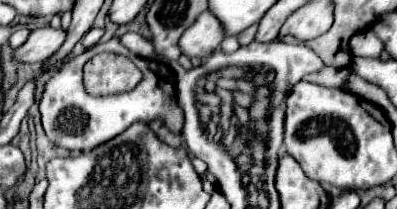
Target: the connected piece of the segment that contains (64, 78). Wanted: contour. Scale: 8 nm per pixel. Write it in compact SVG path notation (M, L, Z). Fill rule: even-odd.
M112 38L110 42L96 44L88 50L84 50L80 56L68 60L60 70L56 70L44 88L44 94L40 100L40 114L42 114L42 126L44 126L46 136L56 146L66 148L66 150L78 150L78 152L94 150L96 146L100 146L100 144L116 138L124 130L128 130L134 122L148 124L148 122L160 118L162 124L166 124L172 134L180 134L182 126L184 126L182 108L176 102L176 86L174 86L172 70L166 64L156 62L152 58L134 56L130 50L126 50L118 42L118 38ZM98 52L116 52L116 54L128 56L144 72L142 82L134 90L124 92L124 94L104 96L104 98L88 96L84 92L84 84L82 84L82 66L86 60L90 60Z

